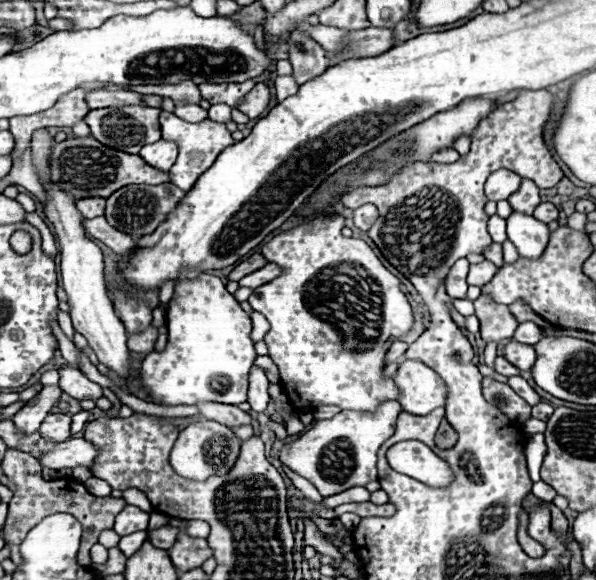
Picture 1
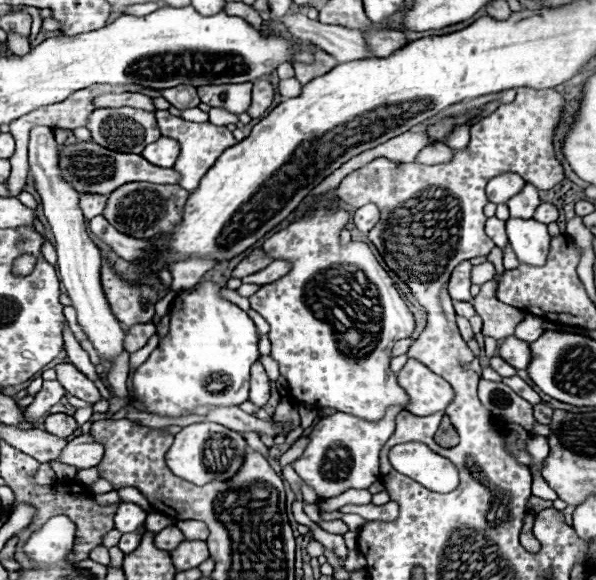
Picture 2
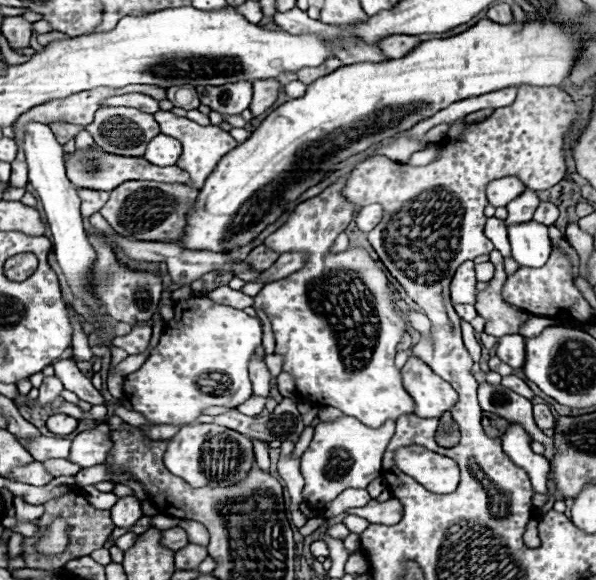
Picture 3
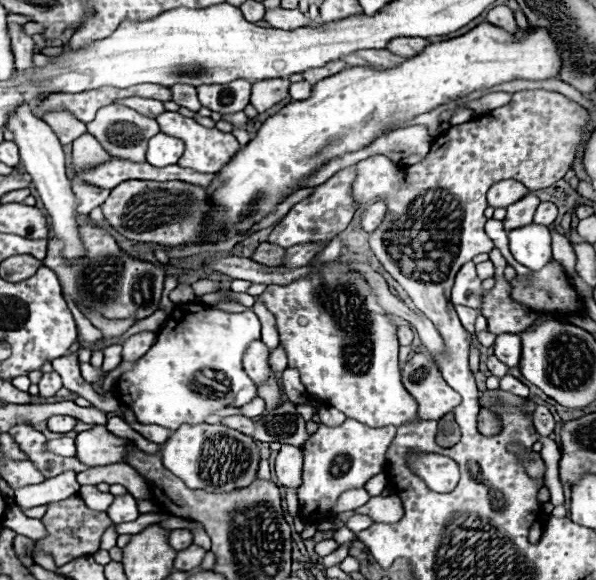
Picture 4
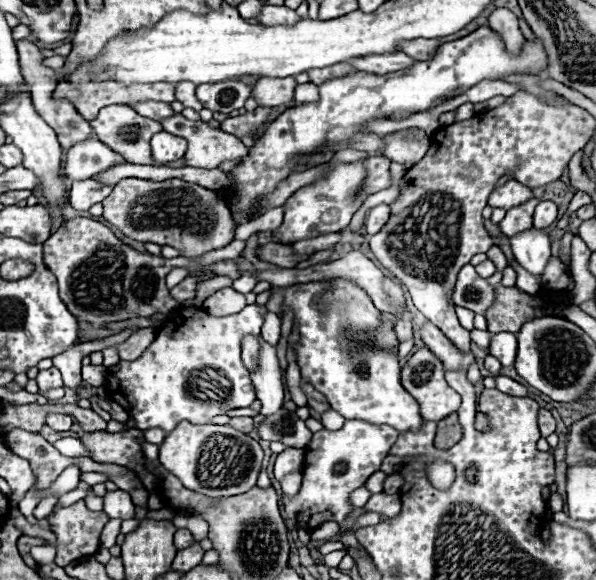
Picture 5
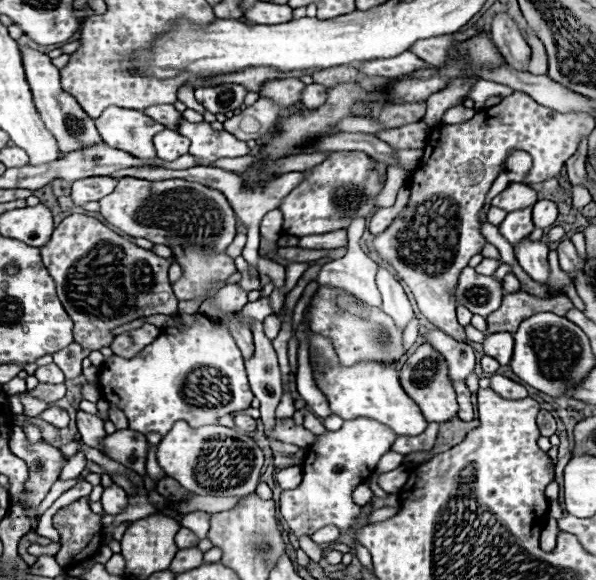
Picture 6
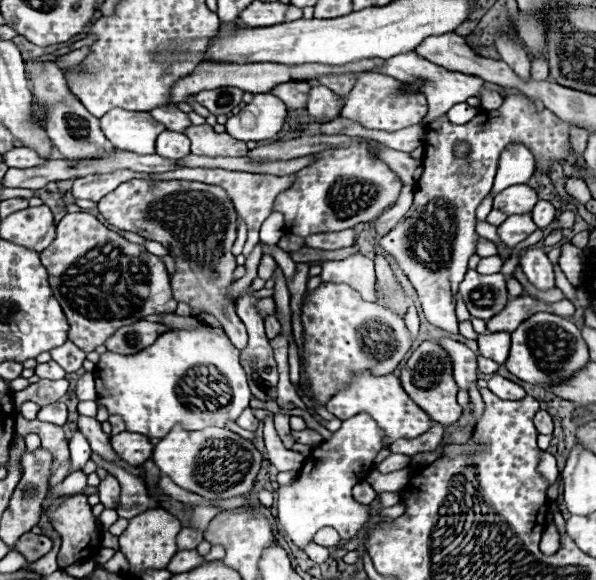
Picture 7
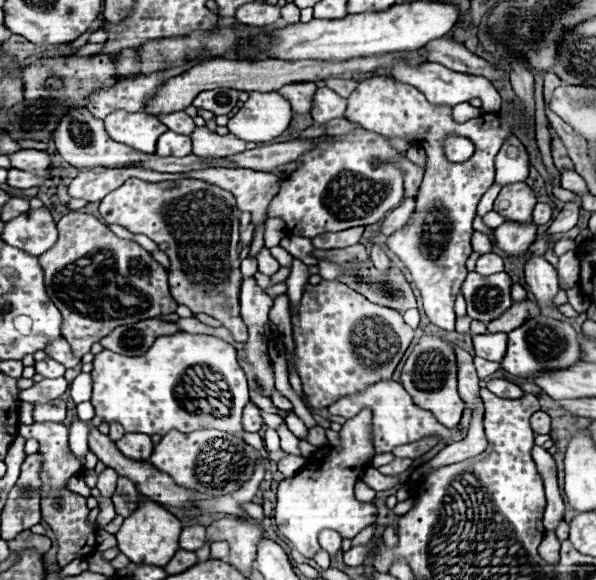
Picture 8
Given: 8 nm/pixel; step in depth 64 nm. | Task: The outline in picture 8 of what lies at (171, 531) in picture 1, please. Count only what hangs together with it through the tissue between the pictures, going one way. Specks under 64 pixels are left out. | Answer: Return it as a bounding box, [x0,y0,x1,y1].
[180,524,208,552]

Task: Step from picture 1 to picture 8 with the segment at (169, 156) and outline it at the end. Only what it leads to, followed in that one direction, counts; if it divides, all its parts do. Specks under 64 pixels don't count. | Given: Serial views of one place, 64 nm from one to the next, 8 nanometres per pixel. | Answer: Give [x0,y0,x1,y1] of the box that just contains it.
[156,130,192,158]

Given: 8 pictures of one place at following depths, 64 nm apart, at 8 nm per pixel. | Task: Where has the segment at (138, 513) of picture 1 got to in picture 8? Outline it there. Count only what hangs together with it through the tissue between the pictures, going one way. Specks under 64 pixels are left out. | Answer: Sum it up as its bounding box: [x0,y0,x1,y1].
[96,468,118,498]

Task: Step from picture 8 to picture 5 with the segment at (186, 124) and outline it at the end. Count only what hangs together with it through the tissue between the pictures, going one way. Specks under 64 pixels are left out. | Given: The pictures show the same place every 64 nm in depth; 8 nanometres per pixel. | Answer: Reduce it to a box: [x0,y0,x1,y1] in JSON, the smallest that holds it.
[132,102,176,122]

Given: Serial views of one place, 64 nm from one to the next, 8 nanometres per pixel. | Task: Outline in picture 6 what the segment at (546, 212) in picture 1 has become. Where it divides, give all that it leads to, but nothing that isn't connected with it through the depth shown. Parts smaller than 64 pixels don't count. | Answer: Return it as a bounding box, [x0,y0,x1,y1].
[532,200,558,228]

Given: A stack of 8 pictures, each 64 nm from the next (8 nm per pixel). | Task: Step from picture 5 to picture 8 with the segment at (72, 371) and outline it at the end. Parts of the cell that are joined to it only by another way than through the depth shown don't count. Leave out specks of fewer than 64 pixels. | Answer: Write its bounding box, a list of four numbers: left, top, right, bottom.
[44,338,80,368]

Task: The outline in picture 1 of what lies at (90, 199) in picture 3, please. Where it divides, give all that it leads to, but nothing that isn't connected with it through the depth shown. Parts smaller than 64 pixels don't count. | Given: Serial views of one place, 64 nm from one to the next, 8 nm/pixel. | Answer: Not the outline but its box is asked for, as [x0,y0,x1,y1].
[76,198,106,218]

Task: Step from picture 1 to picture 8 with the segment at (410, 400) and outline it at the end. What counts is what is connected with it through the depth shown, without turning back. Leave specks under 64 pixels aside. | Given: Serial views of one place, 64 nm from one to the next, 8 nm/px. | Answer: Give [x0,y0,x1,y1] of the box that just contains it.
[400,334,464,428]

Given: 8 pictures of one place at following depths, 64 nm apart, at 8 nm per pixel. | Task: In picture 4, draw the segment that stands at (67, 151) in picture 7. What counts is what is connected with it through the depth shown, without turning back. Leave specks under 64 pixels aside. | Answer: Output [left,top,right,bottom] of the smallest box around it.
[8,24,86,144]

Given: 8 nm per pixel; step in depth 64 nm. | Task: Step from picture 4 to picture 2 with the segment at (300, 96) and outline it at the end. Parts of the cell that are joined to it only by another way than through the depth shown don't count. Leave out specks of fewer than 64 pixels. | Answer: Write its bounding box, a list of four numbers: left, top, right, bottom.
[280,78,302,98]

